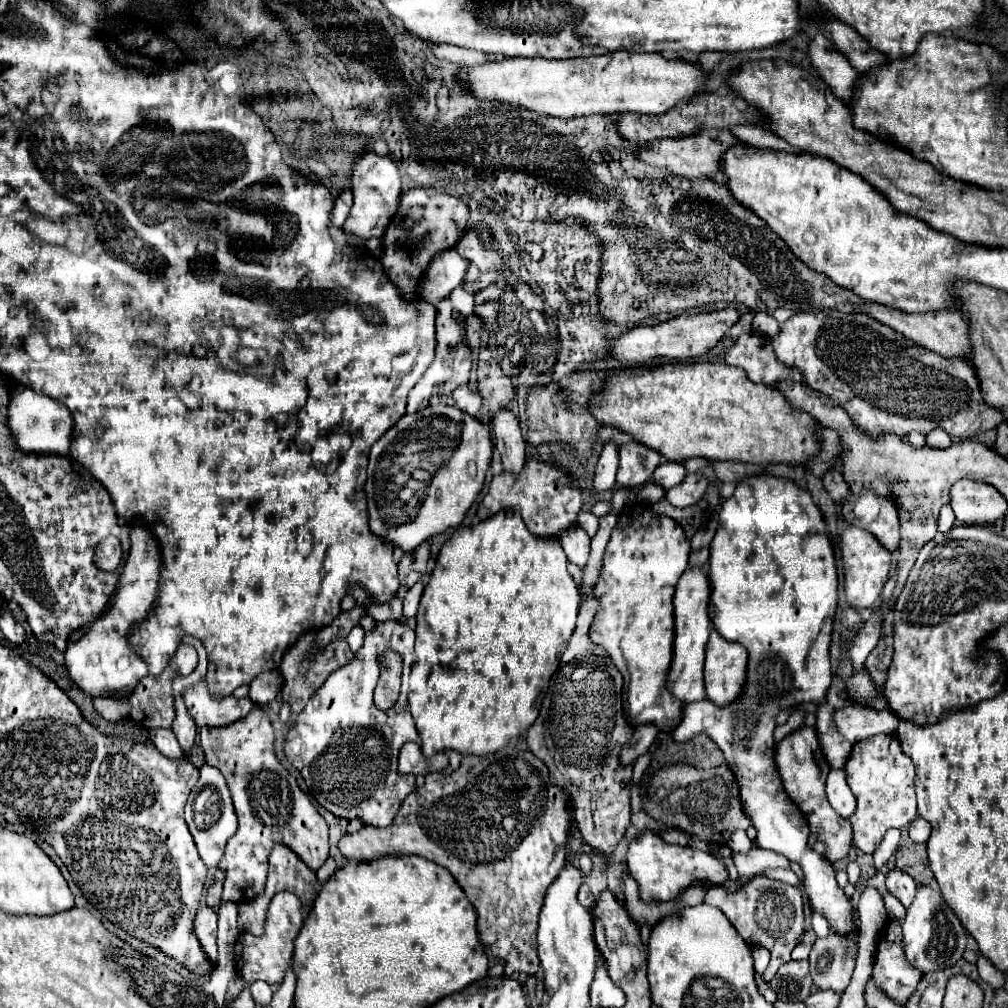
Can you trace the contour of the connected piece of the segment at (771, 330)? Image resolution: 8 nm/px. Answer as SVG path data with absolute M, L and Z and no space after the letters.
M755 313L751 327L753 327L753 331L757 335L769 337L769 339L775 337L775 333L779 333L779 323L771 315L767 315L767 313Z

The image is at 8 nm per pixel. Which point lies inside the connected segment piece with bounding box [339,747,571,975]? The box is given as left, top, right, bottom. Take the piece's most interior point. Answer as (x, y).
(498, 824)

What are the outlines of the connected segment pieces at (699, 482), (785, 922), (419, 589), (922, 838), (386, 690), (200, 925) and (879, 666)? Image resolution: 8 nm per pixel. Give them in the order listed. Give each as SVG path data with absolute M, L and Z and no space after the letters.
M689 473L681 485L677 485L675 489L667 489L665 499L675 507L689 507L703 497L707 483L709 481L701 473Z
M753 877L751 881L741 885L741 889L735 893L725 891L723 887L707 889L705 903L721 909L731 921L731 925L737 929L737 933L749 945L763 945L771 951L771 963L763 973L763 979L767 983L771 981L771 977L775 977L781 965L791 961L791 951L799 943L799 935L803 935L803 927L805 927L803 895L797 887L767 877Z
M419 581L405 595L405 601L403 601L403 615L405 617L415 617L417 615L417 607L419 607L421 595L423 595L423 583Z
M917 817L911 825L909 825L909 837L915 841L915 843L925 843L931 835L931 825L923 819L923 817Z
M391 651L379 659L379 665L381 665L381 675L379 675L379 683L377 683L373 701L377 707L387 709L387 707L393 707L399 697L403 659L399 657L399 653Z
M203 905L195 917L195 935L213 965L217 963L217 913L217 909Z
M887 635L887 637L879 639L877 647L869 653L869 657L865 661L865 667L867 667L871 679L877 683L879 689L885 685L891 657L893 657L893 639L891 639L891 635Z

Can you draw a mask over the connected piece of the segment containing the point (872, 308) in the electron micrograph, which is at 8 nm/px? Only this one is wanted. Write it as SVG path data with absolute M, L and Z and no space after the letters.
M867 303L865 307L859 307L859 309L873 315L883 325L889 325L891 329L895 329L903 337L915 341L917 345L921 345L929 351L935 351L943 357L969 357L971 355L971 339L969 339L967 317L957 309L939 311L939 313L913 313L913 315L897 311L897 309L887 309L885 305L877 305L877 303Z

